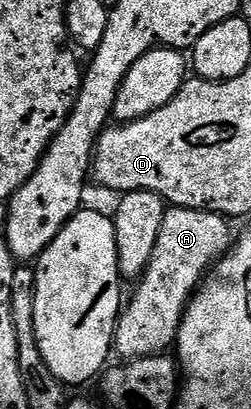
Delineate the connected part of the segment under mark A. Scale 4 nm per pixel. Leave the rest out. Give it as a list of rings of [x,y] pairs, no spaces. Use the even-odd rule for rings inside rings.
[[[178,207],[168,208],[167,214],[161,219],[161,235],[157,235],[157,247],[153,247],[153,255],[149,259],[149,263],[145,267],[143,276],[138,278],[137,284],[139,285],[135,289],[135,294],[131,297],[131,302],[122,306],[119,314],[119,320],[115,326],[115,336],[113,338],[113,349],[116,354],[120,353],[120,358],[132,359],[142,357],[152,357],[155,354],[162,354],[164,351],[170,350],[175,344],[175,336],[179,333],[179,323],[183,318],[183,312],[187,309],[188,303],[190,303],[195,290],[199,287],[203,278],[207,276],[212,265],[231,248],[233,244],[233,232],[227,225],[228,222],[224,220],[218,213],[206,213],[204,209],[180,209]]]

